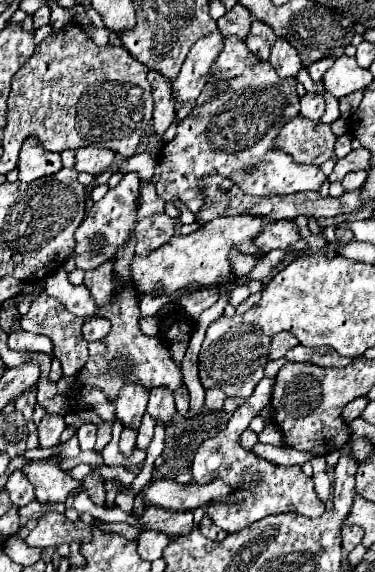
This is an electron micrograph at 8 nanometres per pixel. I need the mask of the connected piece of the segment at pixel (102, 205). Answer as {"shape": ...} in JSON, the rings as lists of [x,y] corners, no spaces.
{"shape":[[[130,172],[120,180],[120,184],[116,188],[110,188],[108,194],[90,208],[84,222],[76,230],[74,258],[76,258],[76,266],[80,270],[92,270],[100,264],[100,260],[112,260],[112,256],[116,254],[116,248],[120,248],[120,244],[124,244],[124,240],[128,240],[128,232],[134,232],[138,192],[140,192],[140,178],[138,178],[138,174]]]}

